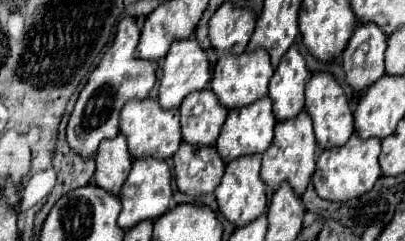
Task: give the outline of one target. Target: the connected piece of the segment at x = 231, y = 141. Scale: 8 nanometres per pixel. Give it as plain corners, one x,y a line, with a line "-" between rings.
261,98
261,100
253,102
253,106
229,110
229,116
227,116
225,124
221,126
221,134
217,138
215,148
221,154
225,164
229,164
235,158
247,156
247,154
263,154
271,146
273,128
275,128
275,116
273,116
271,98

